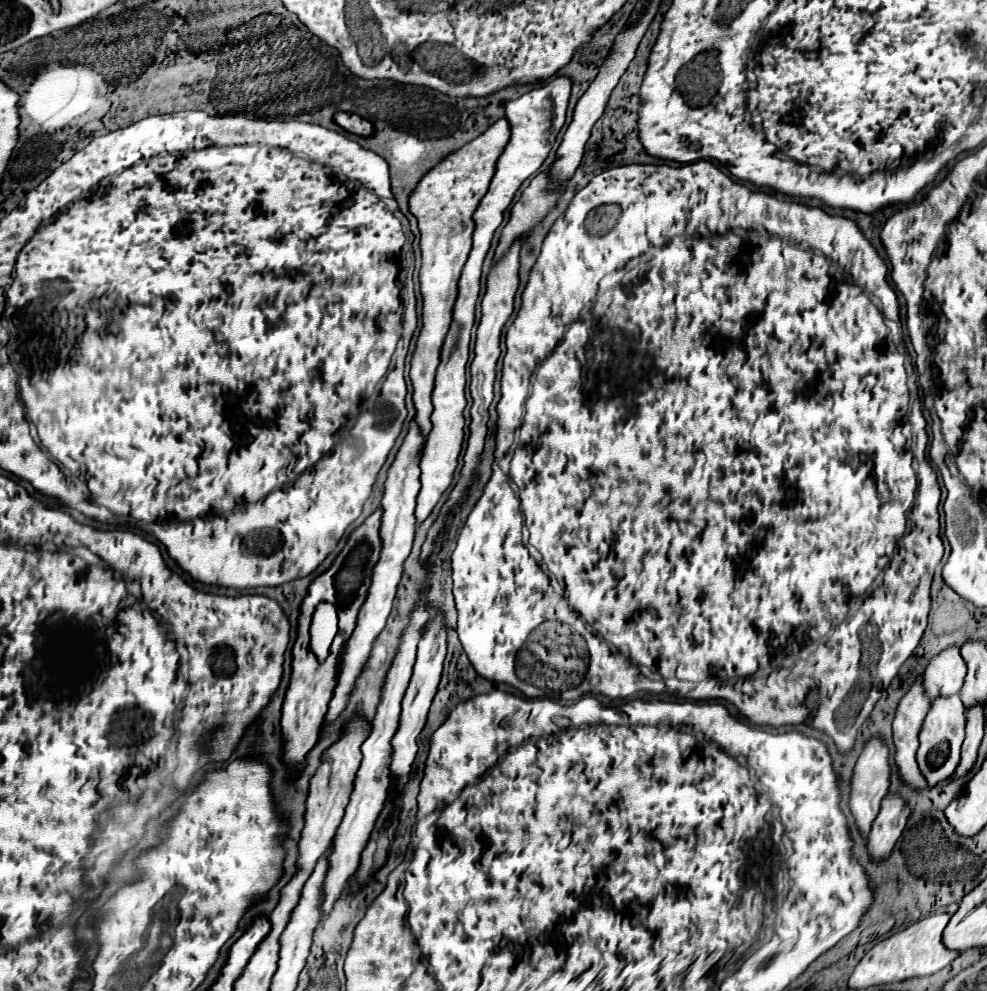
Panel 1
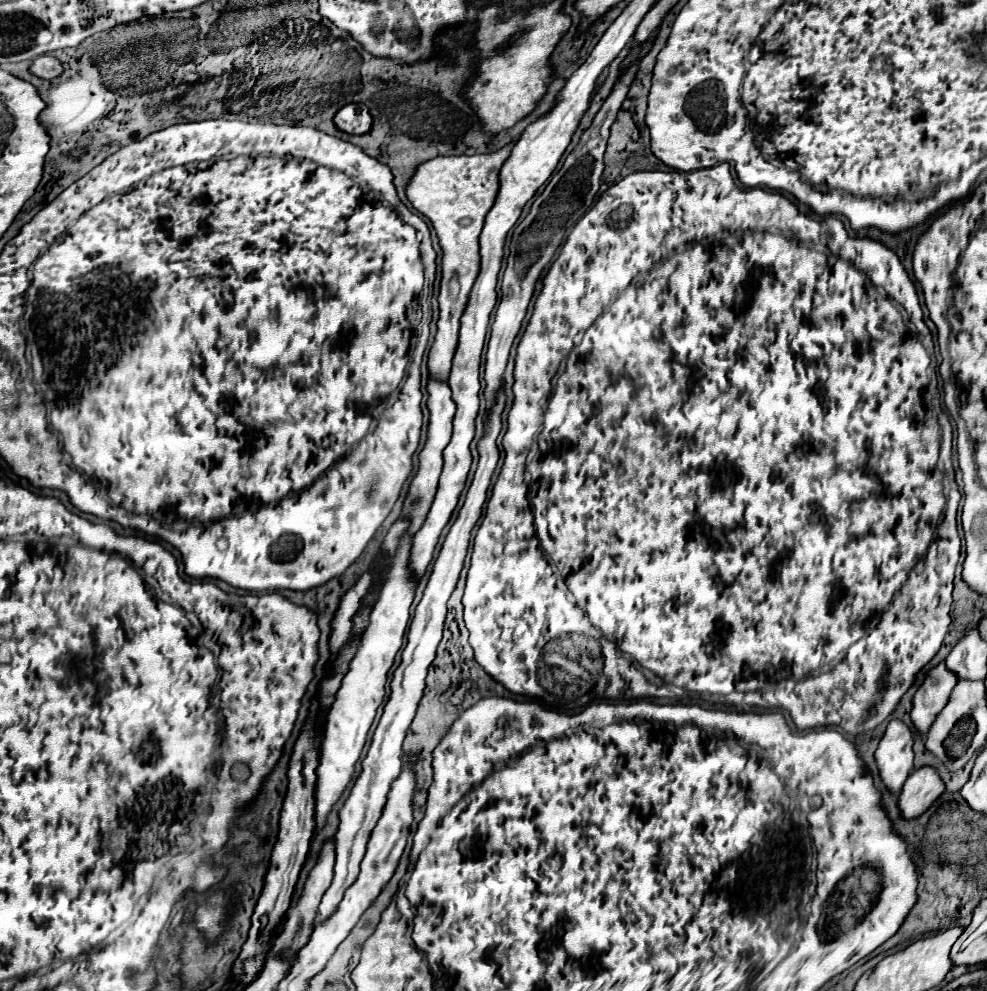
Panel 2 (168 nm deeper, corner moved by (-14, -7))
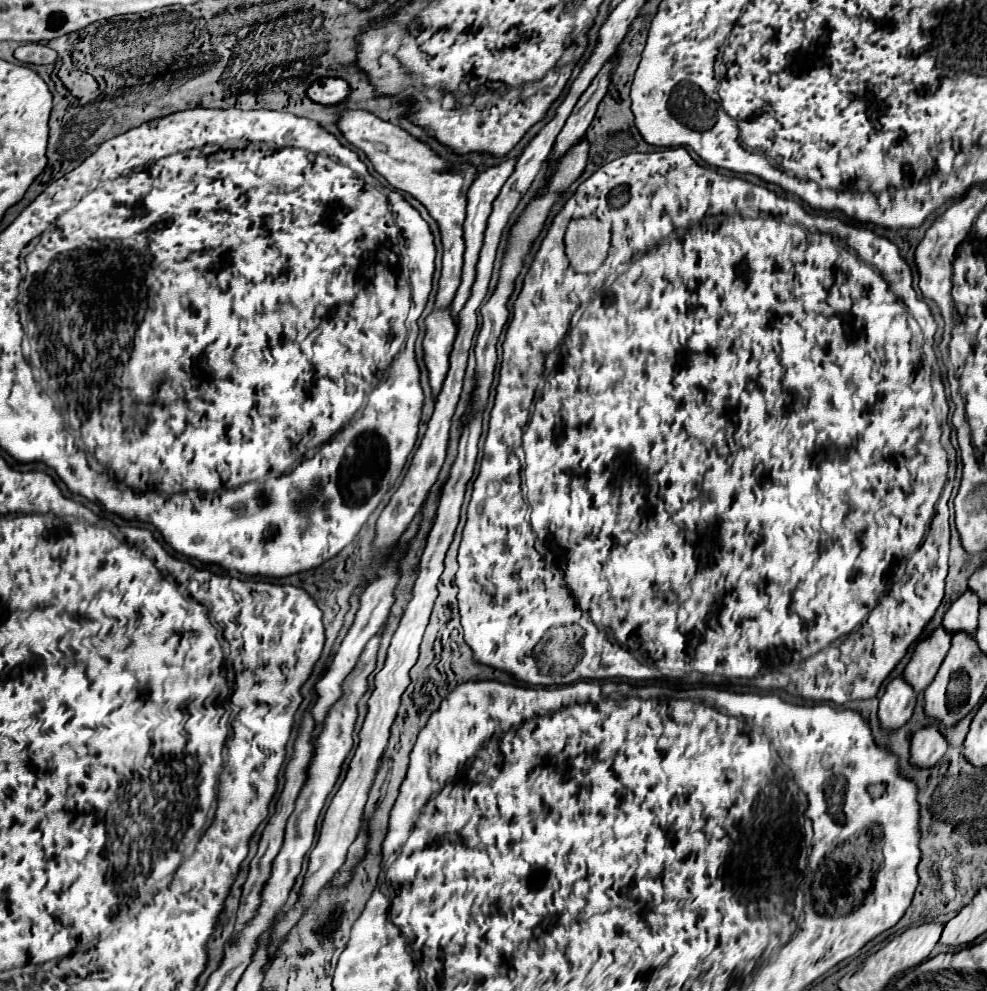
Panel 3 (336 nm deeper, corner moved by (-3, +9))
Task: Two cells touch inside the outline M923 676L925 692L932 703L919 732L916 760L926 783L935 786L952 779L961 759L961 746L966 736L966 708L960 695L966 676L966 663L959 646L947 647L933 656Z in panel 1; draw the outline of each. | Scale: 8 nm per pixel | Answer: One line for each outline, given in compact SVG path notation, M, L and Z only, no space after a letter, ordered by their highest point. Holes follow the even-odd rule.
M950 646L929 660L924 669L925 692L931 700L960 694L966 676L966 663L959 646Z
M961 695L942 696L932 700L927 716L921 726L916 760L929 786L951 780L961 759L961 746L966 736L966 708Z

